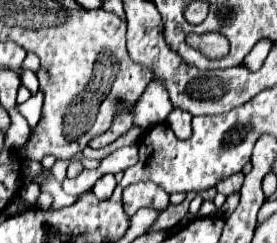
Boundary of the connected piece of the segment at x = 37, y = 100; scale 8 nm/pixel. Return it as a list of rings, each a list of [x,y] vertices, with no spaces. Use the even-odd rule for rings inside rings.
[[[39,90],[36,95],[31,96],[26,102],[16,105],[19,113],[27,119],[31,129],[37,125],[41,118],[43,101],[44,94]]]

